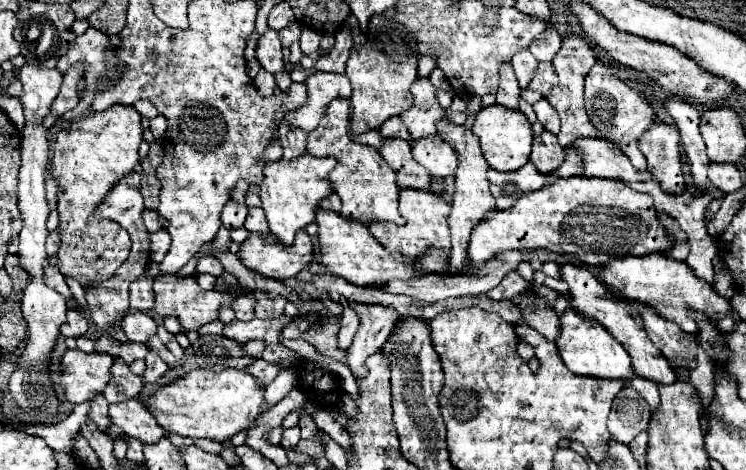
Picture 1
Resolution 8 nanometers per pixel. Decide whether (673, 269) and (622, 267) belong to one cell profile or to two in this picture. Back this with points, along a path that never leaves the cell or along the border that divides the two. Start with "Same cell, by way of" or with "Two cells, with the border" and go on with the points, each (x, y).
Same cell, by way of (648, 280)

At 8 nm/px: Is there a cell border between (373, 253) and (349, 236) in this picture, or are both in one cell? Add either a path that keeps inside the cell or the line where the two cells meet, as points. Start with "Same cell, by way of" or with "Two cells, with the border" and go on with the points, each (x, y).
Same cell, by way of (358, 249)

